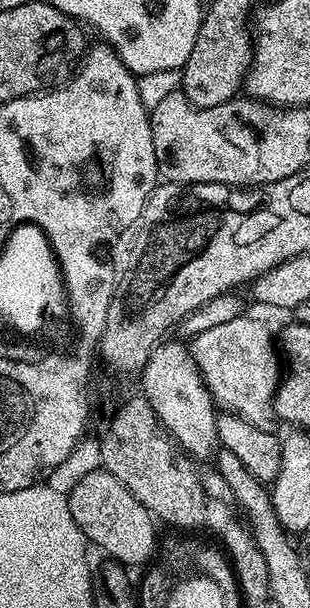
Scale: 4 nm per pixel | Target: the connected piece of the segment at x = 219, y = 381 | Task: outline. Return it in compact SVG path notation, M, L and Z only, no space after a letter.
M243 316L239 320L230 320L227 324L218 324L216 328L207 328L207 332L199 332L199 336L191 342L193 359L201 373L201 381L222 411L238 414L243 420L264 430L273 430L273 397L276 396L283 377L283 362L275 345L275 334L272 334L259 319L249 317Z

